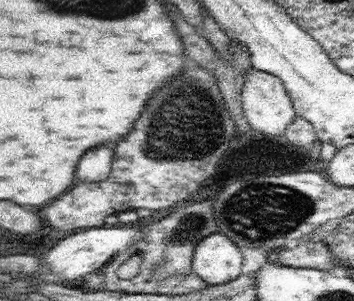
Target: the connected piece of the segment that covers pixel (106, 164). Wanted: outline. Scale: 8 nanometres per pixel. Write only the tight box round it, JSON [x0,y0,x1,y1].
[76,145,114,181]

